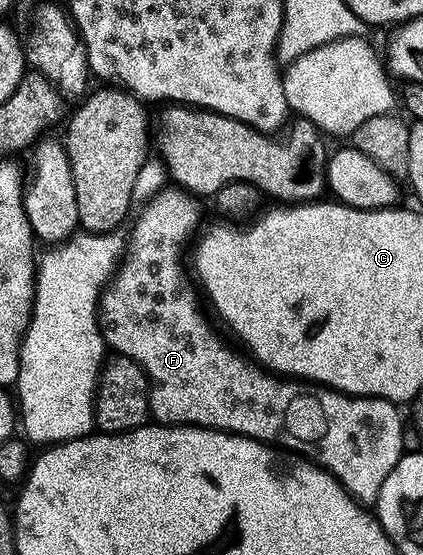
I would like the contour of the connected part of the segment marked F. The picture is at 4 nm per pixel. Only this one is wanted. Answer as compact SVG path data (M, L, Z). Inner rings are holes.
M154 196L142 208L145 209L134 222L133 233L127 236L127 251L115 278L105 285L105 291L101 294L97 318L106 345L112 351L114 348L114 353L135 361L149 380L152 419L166 426L218 428L220 432L233 432L237 436L288 450L326 468L358 502L365 506L372 505L379 490L383 490L383 482L387 482L387 474L395 470L405 452L403 436L407 424L401 421L401 412L397 409L400 407L394 401L378 396L349 396L323 384L282 378L258 366L248 355L240 351L232 352L213 333L208 318L201 313L202 301L190 277L186 275L182 280L169 280L169 234L173 238L191 236L188 233L179 234L179 220L165 220L165 216L157 216L157 212L165 212L165 196Z

